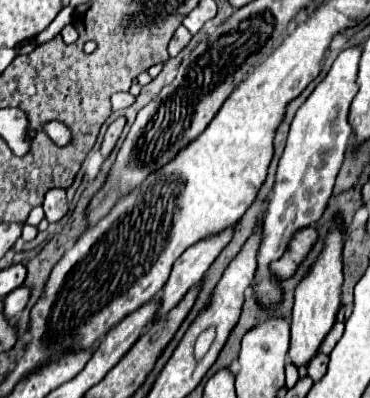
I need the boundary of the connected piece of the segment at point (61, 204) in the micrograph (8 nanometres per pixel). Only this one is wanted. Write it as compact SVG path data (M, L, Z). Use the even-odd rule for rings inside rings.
M51 188L51 192L47 192L45 202L43 202L43 210L45 210L45 218L53 224L57 220L61 220L67 214L67 198L65 198L65 190L63 188Z

